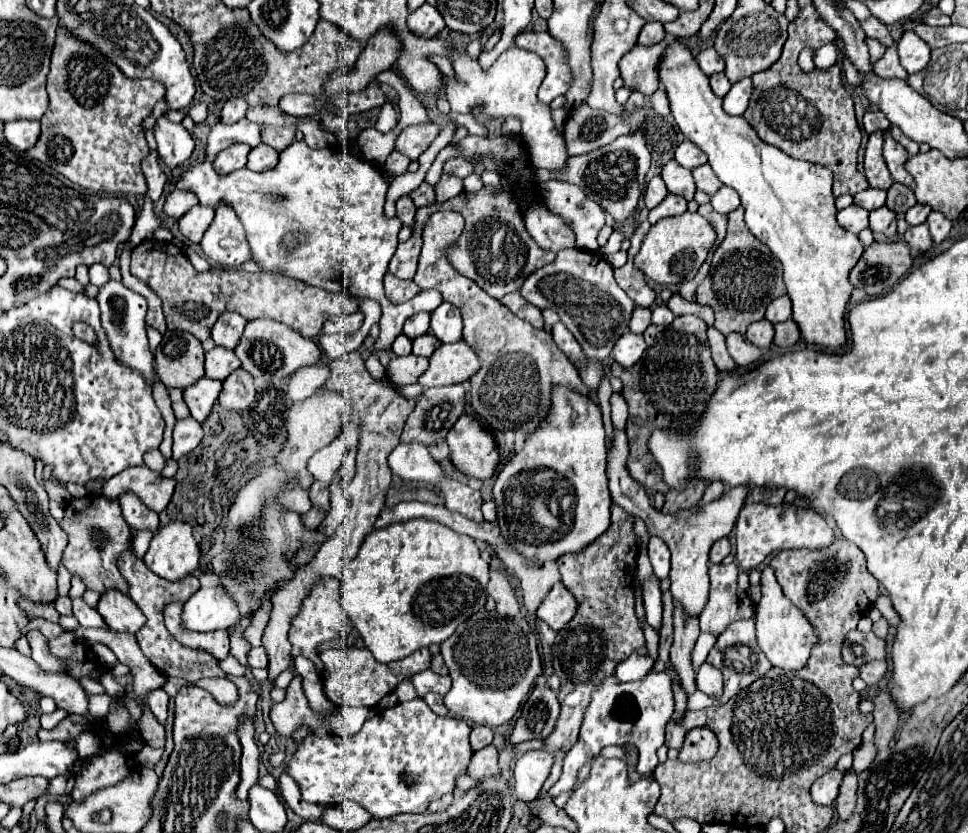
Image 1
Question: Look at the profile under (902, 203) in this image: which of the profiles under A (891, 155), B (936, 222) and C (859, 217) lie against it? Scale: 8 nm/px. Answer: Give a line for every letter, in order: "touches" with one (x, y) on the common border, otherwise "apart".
A: touches (904, 184)
B: apart
C: apart

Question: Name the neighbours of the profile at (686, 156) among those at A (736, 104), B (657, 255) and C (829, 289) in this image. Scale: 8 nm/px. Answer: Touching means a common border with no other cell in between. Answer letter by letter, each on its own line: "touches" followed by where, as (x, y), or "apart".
A: apart
B: apart
C: touches (698, 147)

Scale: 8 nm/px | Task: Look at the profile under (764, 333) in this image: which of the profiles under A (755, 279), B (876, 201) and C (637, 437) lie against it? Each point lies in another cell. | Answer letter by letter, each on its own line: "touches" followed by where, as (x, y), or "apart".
A: touches (752, 323)
B: apart
C: apart

